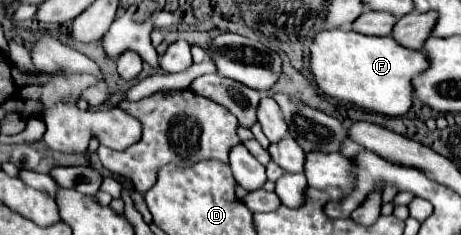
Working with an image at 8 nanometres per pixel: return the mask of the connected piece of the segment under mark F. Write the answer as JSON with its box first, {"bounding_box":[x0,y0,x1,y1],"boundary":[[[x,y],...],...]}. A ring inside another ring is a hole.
{"bounding_box":[311,28,429,116],"boundary":[[[341,28],[319,32],[311,52],[311,72],[323,94],[387,116],[407,114],[413,104],[413,78],[429,66],[425,50],[405,48],[391,36],[367,36]]]}

